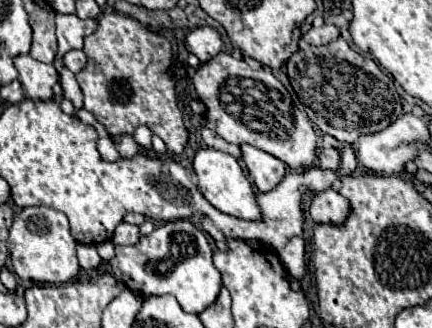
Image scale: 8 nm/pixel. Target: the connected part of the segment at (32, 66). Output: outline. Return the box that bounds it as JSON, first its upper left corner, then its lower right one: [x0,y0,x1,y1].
[16,55,58,99]

